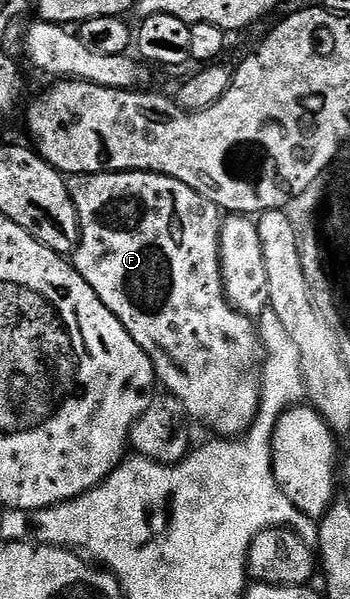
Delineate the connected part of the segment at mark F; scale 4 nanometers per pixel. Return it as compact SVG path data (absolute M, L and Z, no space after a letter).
M78 173L68 178L69 194L75 203L75 211L79 215L81 242L77 250L71 254L71 264L83 275L83 279L99 295L101 302L123 323L123 327L143 347L143 351L151 359L158 382L178 397L183 407L194 422L202 421L209 429L214 429L221 439L236 439L249 432L255 419L257 409L261 406L261 362L263 350L261 338L257 336L257 326L245 314L229 305L225 298L225 288L221 278L221 260L219 259L219 235L221 234L222 210L211 204L203 195L199 195L187 183L179 183L179 179L164 177L162 173Z

